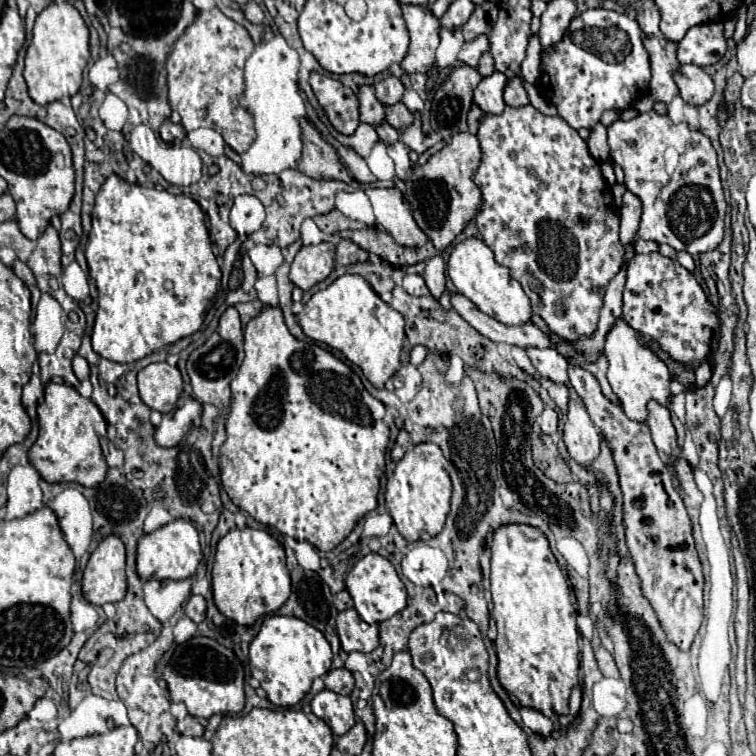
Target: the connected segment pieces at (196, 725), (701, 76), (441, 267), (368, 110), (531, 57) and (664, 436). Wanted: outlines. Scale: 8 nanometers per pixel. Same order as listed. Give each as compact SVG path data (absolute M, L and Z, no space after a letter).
M188 714L184 720L178 722L178 732L180 734L188 734L188 736L202 736L204 728L202 728L202 724L194 716Z
M680 64L680 68L674 72L674 82L684 102L694 106L708 102L714 94L714 82L700 66Z
M432 256L426 260L426 268L424 268L424 280L430 288L430 294L434 298L440 298L440 294L444 292L446 288L446 280L444 280L444 272L446 272L446 264L442 260L442 256Z
M360 86L358 92L358 110L360 110L360 122L366 122L370 126L376 126L384 122L384 106L378 102L372 86Z
M534 34L530 38L530 44L528 44L528 54L522 62L522 76L526 82L530 84L536 84L538 82L538 76L540 76L540 52L542 52L542 44L540 44L540 38L538 34Z
M648 402L646 424L652 430L656 448L664 450L664 454L668 456L668 466L670 466L670 462L678 456L678 444L676 444L676 430L672 426L668 408L660 402Z

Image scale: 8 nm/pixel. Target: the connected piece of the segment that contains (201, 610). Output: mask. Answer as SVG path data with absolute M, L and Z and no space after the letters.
M190 596L190 600L184 606L184 612L190 620L200 624L206 618L206 600L202 596Z

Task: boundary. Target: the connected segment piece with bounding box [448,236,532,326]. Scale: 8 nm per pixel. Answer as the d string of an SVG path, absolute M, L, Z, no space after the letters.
M478 236L466 238L454 246L448 260L448 276L452 278L460 294L470 298L478 306L478 310L496 318L498 322L508 326L520 326L530 320L530 314L532 314L530 300L524 294L520 282L516 282L510 276L510 270L506 270L506 266L500 266L494 260L494 252L486 246L486 242L482 242L482 238Z

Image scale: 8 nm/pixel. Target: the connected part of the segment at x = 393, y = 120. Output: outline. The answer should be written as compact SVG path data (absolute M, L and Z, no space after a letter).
M396 102L394 106L386 106L386 122L396 130L402 130L412 122L412 112L402 102Z

